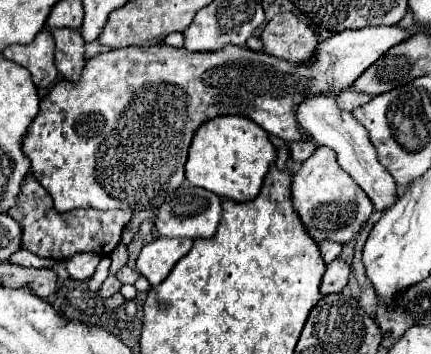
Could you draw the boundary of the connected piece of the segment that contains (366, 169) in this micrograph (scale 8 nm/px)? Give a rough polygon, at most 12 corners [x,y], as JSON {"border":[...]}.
{"border":[[309,95],[297,123],[367,193],[377,211],[397,201],[367,129],[333,95]]}

